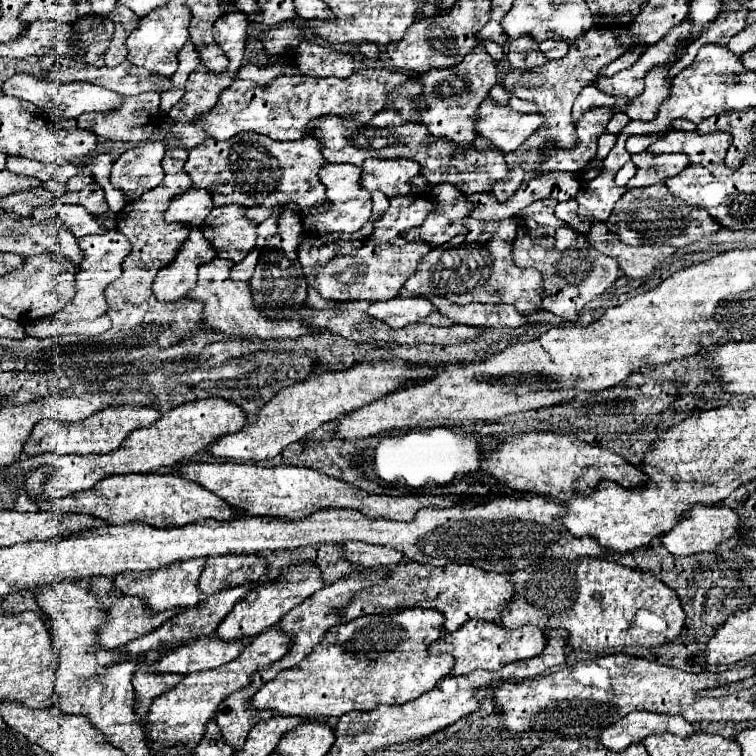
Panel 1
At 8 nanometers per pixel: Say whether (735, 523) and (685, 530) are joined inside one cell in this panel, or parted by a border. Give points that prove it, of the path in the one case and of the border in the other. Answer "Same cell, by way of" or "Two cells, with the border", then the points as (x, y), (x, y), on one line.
Same cell, by way of (722, 521), (705, 529)

